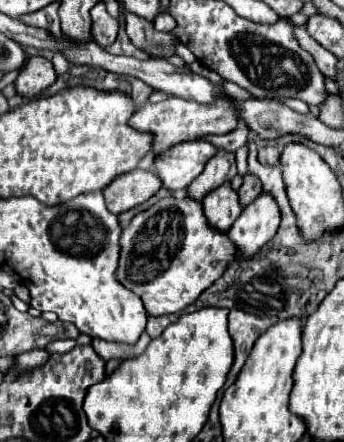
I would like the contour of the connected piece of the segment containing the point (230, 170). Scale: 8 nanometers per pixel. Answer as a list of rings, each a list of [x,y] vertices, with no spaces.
[[[218,149],[216,155],[206,163],[202,175],[198,175],[198,179],[194,179],[194,183],[190,183],[188,193],[190,197],[194,197],[196,201],[202,201],[202,197],[212,191],[214,187],[218,187],[224,181],[230,181],[236,175],[236,161],[234,161],[234,151],[226,151],[226,149]]]

